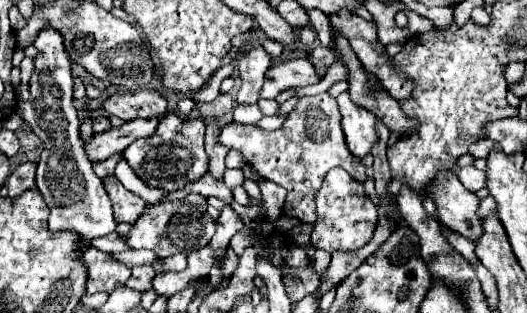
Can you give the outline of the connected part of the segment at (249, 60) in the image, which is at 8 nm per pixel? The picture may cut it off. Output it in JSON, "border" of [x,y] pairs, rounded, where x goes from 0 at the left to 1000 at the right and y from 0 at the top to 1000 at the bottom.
{"border":[[[480,147],[472,166],[457,173],[450,211],[461,256],[450,294],[450,332],[488,332],[503,230],[514,211],[510,173],[495,147]]]}

